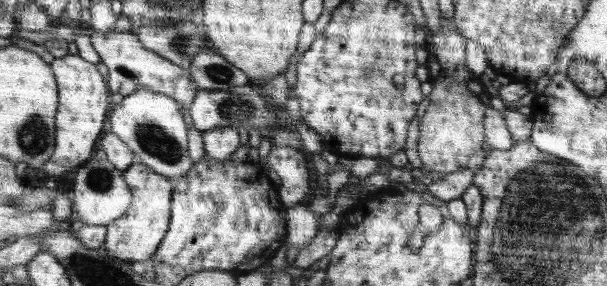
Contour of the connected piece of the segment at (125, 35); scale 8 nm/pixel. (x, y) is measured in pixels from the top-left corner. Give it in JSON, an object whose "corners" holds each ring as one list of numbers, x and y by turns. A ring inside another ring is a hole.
{"corners":[[111,31,110,33,95,33,92,36,95,48,101,54,103,63,109,68,109,88,113,92,127,96,139,89,151,89,153,92,169,95,176,99,180,110,187,110,192,105,195,96,195,80,192,74,172,60,165,60,163,55,149,50,141,43,139,36,134,32]]}

